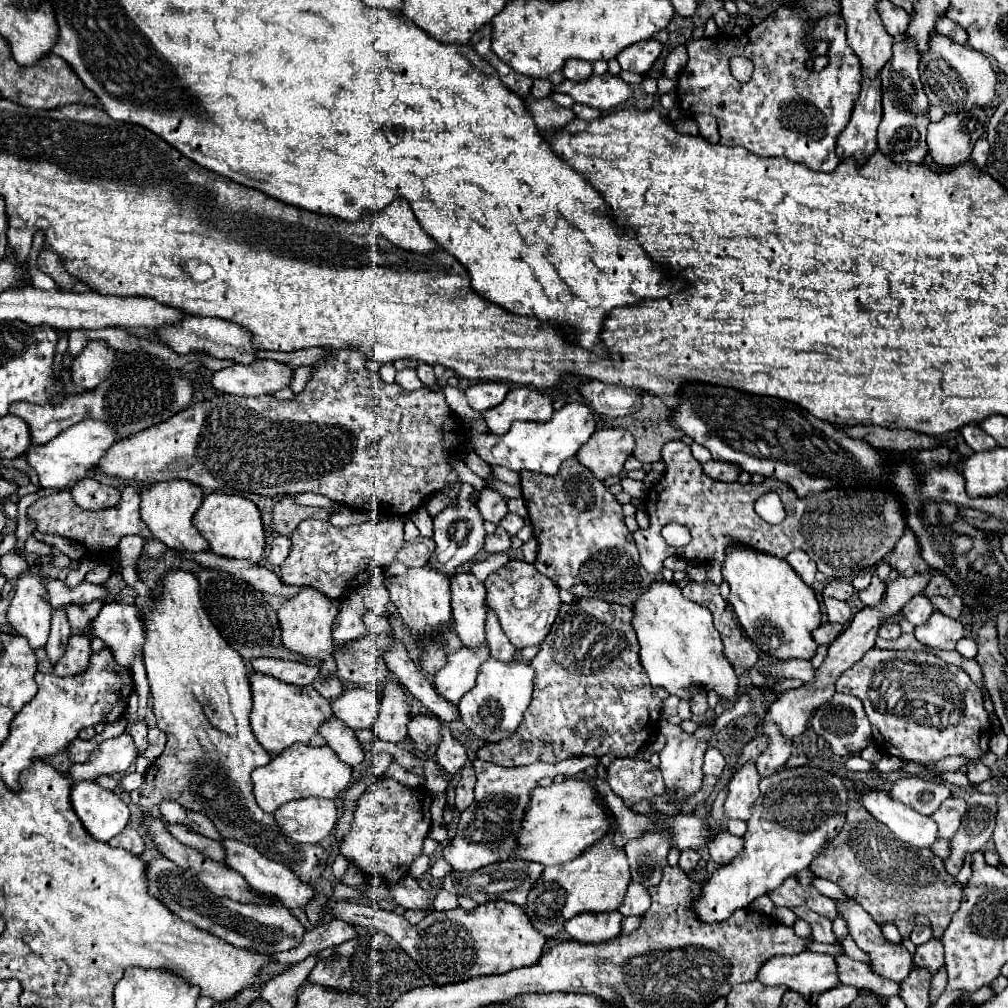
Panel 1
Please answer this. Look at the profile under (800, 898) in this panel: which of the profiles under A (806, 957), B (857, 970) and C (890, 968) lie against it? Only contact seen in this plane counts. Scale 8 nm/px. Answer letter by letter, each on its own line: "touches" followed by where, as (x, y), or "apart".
A: apart
B: apart
C: touches (835, 909)

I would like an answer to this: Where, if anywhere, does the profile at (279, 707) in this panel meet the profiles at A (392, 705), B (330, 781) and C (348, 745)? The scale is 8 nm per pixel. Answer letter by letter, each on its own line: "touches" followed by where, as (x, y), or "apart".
A: apart
B: touches (299, 743)
C: touches (318, 726)

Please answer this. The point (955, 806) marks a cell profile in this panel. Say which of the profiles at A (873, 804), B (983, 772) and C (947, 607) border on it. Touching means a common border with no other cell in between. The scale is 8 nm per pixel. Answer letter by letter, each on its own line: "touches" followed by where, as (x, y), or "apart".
A: touches (935, 824)
B: apart
C: apart

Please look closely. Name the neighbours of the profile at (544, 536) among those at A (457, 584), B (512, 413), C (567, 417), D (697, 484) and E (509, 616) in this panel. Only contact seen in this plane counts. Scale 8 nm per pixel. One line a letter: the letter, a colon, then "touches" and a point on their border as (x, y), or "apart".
A: apart
B: apart
C: touches (547, 474)
D: touches (638, 557)
E: touches (545, 576)

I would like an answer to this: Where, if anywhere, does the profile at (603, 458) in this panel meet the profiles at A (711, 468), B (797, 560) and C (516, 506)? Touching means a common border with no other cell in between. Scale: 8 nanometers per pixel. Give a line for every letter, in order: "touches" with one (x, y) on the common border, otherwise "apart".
A: apart
B: apart
C: apart

